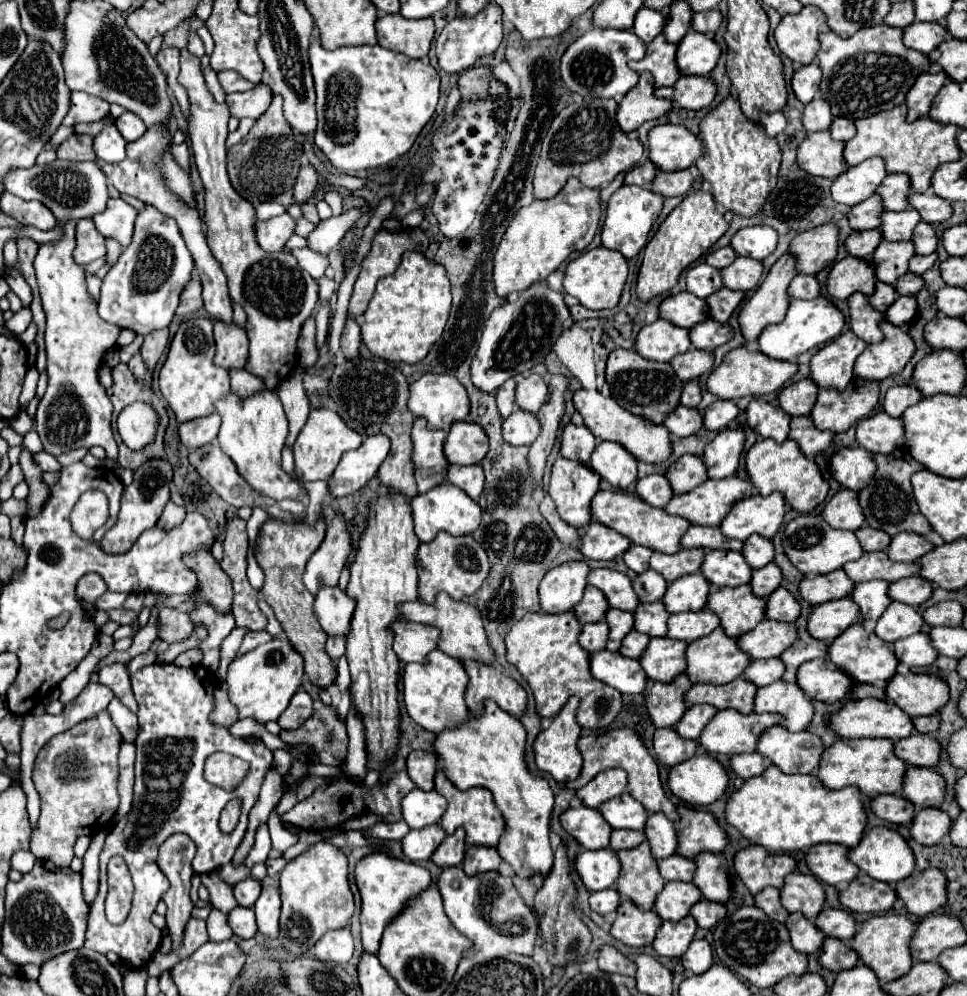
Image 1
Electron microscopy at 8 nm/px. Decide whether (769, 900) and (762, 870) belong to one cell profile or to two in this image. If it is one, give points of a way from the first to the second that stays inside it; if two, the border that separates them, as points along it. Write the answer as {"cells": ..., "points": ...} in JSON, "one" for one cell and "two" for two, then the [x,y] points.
{"cells":"two","points":[[754,896],[757,895],[760,891],[762,891],[762,889],[765,889],[769,886],[777,887],[780,890]]}

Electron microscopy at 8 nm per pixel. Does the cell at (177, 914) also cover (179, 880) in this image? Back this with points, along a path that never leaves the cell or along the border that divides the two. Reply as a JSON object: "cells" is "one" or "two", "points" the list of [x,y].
{"cells":"one","points":[[177,897]]}

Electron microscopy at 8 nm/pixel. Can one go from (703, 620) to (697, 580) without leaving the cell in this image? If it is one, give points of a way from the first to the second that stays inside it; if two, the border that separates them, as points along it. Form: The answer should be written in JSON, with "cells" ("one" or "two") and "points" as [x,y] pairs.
{"cells":"two","points":[[670,614],[685,613],[686,611],[701,611],[705,608]]}

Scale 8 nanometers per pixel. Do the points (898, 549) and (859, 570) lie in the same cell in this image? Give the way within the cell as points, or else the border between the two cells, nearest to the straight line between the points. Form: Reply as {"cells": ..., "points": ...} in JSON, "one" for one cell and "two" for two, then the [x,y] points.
{"cells":"two","points":[[887,551],[888,557],[895,562],[907,563],[918,561]]}

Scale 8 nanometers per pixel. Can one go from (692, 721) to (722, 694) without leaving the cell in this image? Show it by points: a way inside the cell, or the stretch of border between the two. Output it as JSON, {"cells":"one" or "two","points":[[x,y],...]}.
{"cells":"two","points":[[687,707],[691,707],[692,705],[697,704],[704,704],[711,705],[712,707],[714,707],[714,709],[717,709],[717,711]]}

